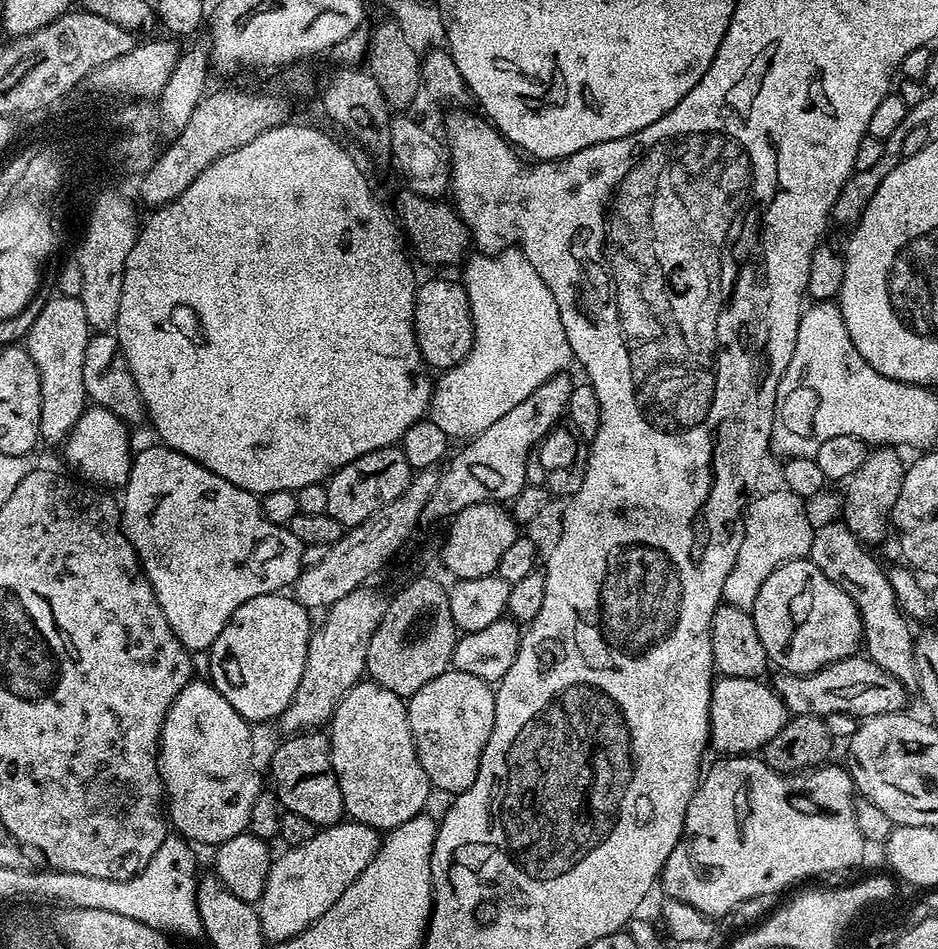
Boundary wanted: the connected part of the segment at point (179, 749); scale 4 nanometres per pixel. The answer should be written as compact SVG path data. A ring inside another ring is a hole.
M193 679L180 691L178 698L170 706L160 731L160 780L164 784L166 812L177 833L189 842L197 840L200 844L219 846L230 838L248 831L250 809L254 798L262 791L260 776L256 773L256 764L252 761L253 725L242 718L222 698L222 694L210 682Z

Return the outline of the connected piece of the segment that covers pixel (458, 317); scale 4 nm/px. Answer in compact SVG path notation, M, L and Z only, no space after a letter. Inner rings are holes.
M428 280L417 287L414 334L418 350L429 369L453 368L463 362L466 354L470 354L474 338L470 302L463 283L456 281L455 284L452 280Z

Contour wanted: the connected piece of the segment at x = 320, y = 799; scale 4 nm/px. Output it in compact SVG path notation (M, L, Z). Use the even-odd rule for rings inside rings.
M323 731L298 732L284 738L272 756L272 780L284 812L298 814L317 826L341 823L345 815L342 790L332 769L332 746Z

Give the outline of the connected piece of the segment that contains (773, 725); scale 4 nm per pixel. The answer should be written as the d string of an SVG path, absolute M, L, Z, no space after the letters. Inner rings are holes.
M720 676L712 686L710 704L710 744L720 754L742 756L756 754L764 745L786 726L790 719L787 706L776 692L775 687L764 685L760 680Z

